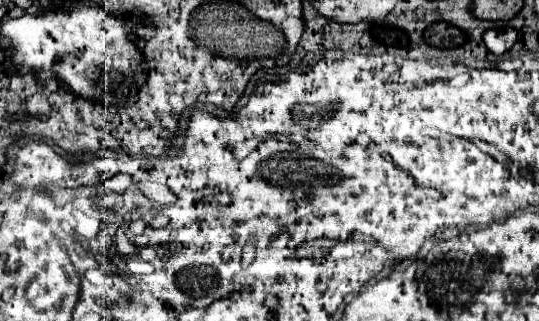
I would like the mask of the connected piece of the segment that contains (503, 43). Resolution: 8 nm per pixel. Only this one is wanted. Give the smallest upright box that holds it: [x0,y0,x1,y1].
[484,28,518,54]

